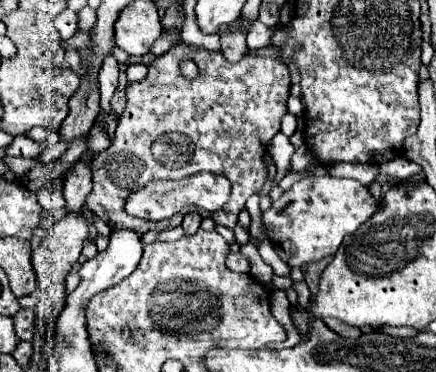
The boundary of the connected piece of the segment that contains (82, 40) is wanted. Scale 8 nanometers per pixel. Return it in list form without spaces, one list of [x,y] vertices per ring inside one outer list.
[[[77,30],[69,40],[63,40],[61,46],[63,50],[81,50],[83,47],[90,46],[91,35],[89,32],[83,32],[83,30]]]

